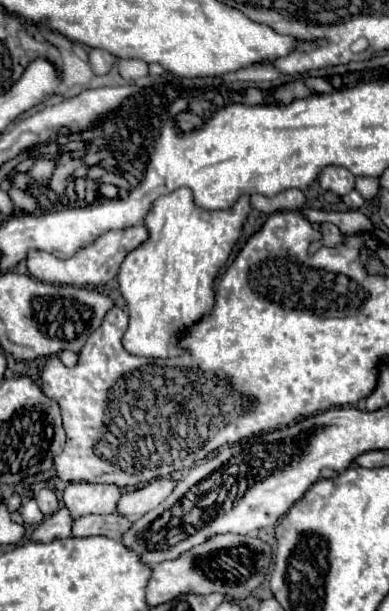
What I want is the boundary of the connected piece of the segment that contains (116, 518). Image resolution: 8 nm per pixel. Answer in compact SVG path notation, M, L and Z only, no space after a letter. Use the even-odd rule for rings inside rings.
M119 513L113 515L85 515L77 521L73 521L73 537L111 537L119 539L127 529L131 527L131 521L127 517L121 517Z

